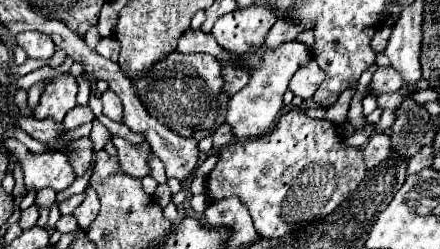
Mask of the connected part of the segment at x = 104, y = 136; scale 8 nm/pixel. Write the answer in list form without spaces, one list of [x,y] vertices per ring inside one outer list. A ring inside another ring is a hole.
[[[95,118],[92,122],[93,129],[90,133],[94,144],[94,152],[97,152],[105,146],[105,144],[111,139],[109,131]]]

